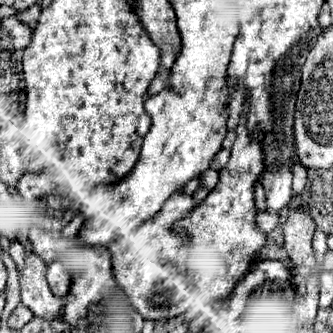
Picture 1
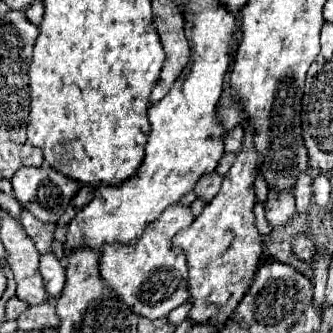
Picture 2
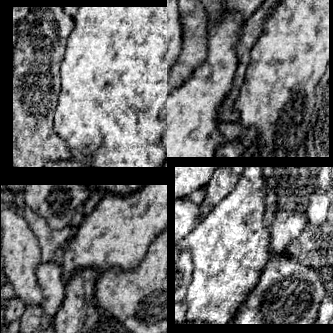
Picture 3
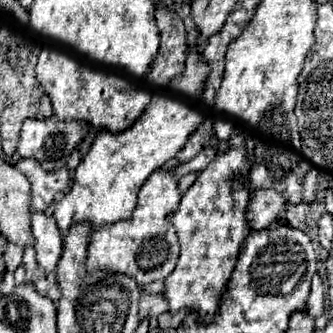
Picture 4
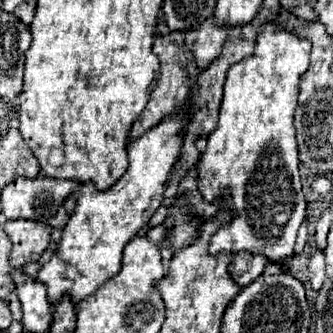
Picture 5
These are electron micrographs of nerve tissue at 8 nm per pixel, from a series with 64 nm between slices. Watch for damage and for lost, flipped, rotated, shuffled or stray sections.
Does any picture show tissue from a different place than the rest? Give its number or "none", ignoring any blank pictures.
none

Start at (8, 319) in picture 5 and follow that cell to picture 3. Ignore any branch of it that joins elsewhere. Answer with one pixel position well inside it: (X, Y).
(15, 309)

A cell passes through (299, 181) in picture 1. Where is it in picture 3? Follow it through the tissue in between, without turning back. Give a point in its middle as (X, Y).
(319, 206)

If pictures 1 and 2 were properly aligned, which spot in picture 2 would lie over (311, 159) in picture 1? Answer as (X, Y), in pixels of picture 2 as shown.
(317, 164)

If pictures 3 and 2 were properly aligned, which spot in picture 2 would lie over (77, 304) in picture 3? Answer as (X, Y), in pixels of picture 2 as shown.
(77, 291)

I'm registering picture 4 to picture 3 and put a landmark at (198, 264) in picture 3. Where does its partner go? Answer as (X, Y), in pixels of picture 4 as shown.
(190, 233)

